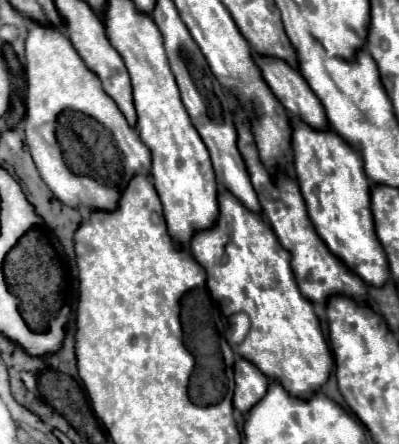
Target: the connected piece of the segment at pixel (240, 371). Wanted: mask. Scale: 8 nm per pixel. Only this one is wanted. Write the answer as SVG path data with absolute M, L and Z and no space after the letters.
M237 358L233 370L235 370L233 406L241 414L247 414L249 406L253 406L253 402L259 402L265 396L269 380L265 374L261 374L261 370L257 370L257 366L253 366L245 358Z

